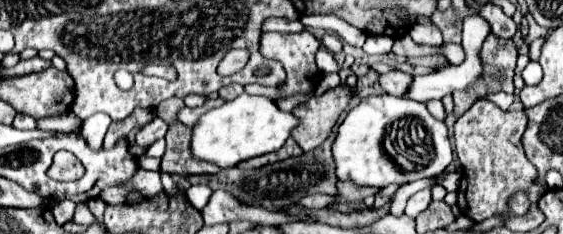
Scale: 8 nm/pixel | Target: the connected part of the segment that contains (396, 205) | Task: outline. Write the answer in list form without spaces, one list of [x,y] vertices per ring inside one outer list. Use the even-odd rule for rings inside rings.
[[[423,178],[401,186],[392,198],[390,213],[395,216],[401,216],[404,213],[409,197],[417,191],[432,188],[434,185],[436,185],[434,178]]]

